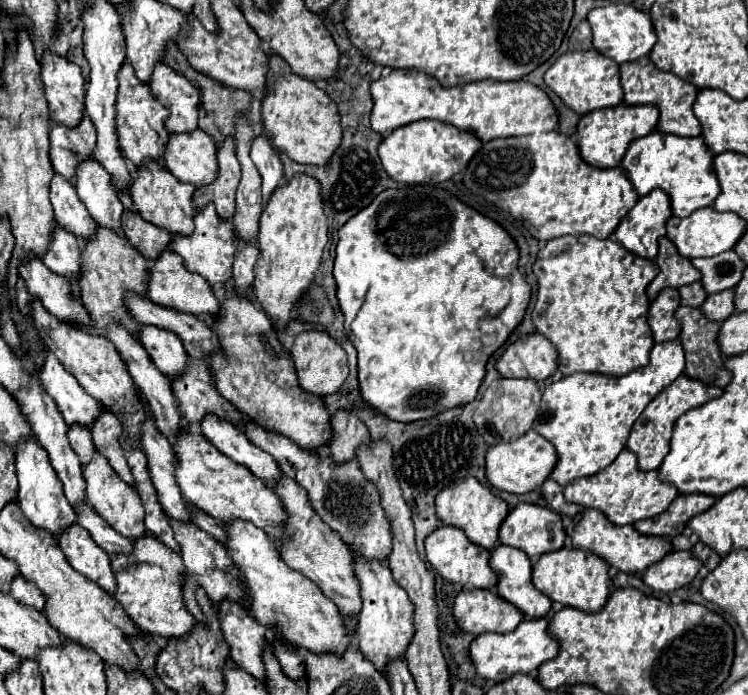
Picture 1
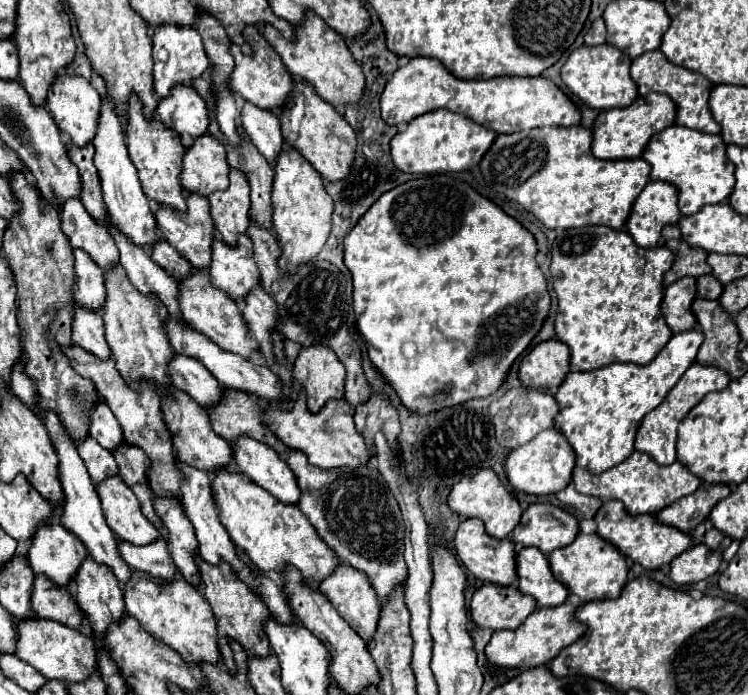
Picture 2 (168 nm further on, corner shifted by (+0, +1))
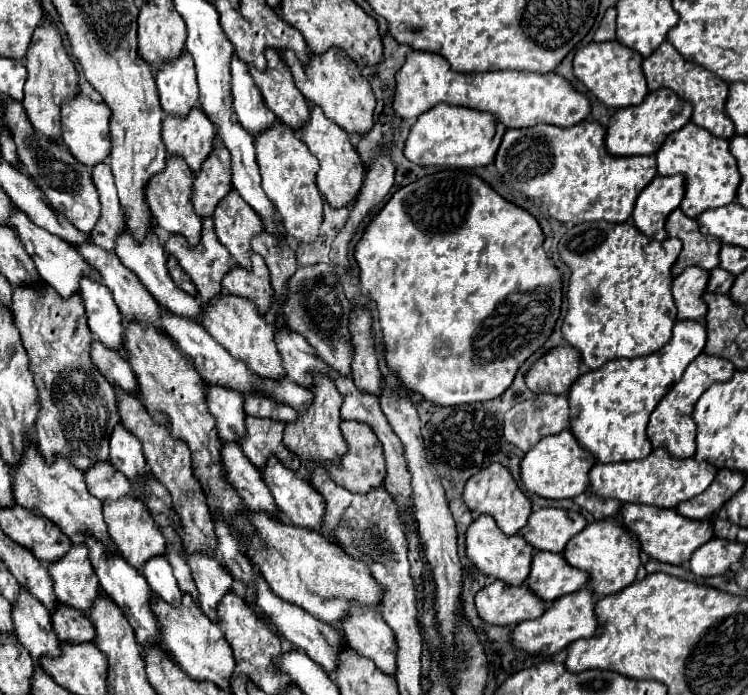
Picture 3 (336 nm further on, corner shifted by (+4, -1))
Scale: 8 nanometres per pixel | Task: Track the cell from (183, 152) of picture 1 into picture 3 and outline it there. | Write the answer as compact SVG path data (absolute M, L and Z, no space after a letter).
M216 147L194 179L192 205L198 217L212 217L218 201L232 191L232 165L226 147Z

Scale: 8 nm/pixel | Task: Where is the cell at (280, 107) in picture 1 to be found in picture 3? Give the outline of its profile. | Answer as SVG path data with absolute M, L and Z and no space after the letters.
M314 107L310 121L300 131L300 139L308 145L312 155L316 155L316 159L320 161L320 171L318 171L318 177L316 177L316 185L318 185L322 197L334 209L340 209L340 207L346 207L348 203L352 203L356 199L356 195L360 193L366 167L364 167L360 155L358 155L358 151L352 147L352 143L348 139L348 133L342 127L338 127L334 121L330 121L322 113L320 107Z

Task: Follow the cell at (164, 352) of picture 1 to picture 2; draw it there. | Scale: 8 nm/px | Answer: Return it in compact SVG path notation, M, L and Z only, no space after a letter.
M176 353L174 359L170 359L168 371L174 387L188 393L202 407L210 407L220 401L222 387L200 361Z

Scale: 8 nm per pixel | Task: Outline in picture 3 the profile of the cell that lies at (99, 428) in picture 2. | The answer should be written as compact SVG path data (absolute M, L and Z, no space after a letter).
M116 425L110 437L110 463L124 473L132 483L144 481L150 473L146 469L146 459L142 453L142 443L122 425Z

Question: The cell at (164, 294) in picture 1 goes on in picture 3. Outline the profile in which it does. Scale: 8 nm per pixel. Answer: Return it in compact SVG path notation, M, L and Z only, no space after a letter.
M222 295L210 301L202 313L202 327L236 359L244 361L256 375L280 381L286 377L282 369L282 359L278 357L278 347L274 347L274 327L258 313L252 301L236 295Z

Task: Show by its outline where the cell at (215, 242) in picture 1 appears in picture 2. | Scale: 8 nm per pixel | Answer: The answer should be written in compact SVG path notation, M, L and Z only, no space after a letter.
M242 235L238 247L226 247L226 243L214 239L208 273L214 287L232 299L242 299L260 279L260 271L252 259L252 241Z

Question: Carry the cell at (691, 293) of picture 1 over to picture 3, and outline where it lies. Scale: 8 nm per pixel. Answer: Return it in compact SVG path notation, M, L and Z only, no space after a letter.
M716 267L710 271L710 281L708 281L708 291L710 293L728 293L732 287L732 273L728 273L722 267Z

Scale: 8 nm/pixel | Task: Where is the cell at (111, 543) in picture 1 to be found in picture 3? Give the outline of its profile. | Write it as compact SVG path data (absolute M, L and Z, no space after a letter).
M152 557L142 565L140 573L146 577L150 589L166 603L178 605L178 601L182 601L182 591L178 589L176 577L172 575L172 569L166 557Z

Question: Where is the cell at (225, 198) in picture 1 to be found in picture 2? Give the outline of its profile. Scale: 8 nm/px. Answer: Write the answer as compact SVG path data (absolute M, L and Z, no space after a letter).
M230 169L230 185L224 191L214 191L208 195L210 201L210 215L214 219L216 235L228 243L236 245L240 233L246 233L248 227L248 179L238 169Z

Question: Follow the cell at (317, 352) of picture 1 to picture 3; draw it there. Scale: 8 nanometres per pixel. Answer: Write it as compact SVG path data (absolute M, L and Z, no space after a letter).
M324 375L314 377L312 393L314 393L312 407L310 409L300 409L298 411L298 421L286 425L284 445L292 453L296 453L304 463L318 463L318 465L334 463L334 465L340 465L340 457L348 449L344 437L342 437L342 431L340 431L340 423L342 423L342 419L340 419L340 401L342 401L342 395L334 387L334 381L324 377Z

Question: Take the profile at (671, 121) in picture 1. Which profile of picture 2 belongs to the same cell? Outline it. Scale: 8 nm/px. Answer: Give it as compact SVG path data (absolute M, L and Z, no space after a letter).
M650 51L650 53L644 53L638 59L634 59L630 73L632 73L632 79L636 81L638 93L642 97L656 91L656 93L666 93L674 101L676 125L698 129L702 133L720 133L720 125L714 121L714 117L708 109L708 91L712 89L712 83L708 79L704 79L702 75L692 73L684 67L672 65L670 61L666 61L666 57L660 51Z

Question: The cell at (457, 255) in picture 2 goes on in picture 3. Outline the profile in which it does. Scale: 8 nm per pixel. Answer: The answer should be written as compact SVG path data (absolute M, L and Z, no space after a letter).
M452 169L438 171L434 175L426 175L414 183L398 189L392 195L392 199L386 203L386 207L368 225L364 237L356 245L354 257L360 267L362 293L366 297L370 297L372 301L376 301L376 305L378 305L388 367L400 375L404 387L424 395L428 401L432 401L436 405L490 401L490 399L500 397L510 387L518 367L528 357L532 357L532 353L536 353L552 335L556 321L560 317L560 309L562 309L562 275L560 275L558 267L546 255L542 243L544 243L542 229L528 211L524 211L522 207L500 197L486 181L482 181L478 175L472 175L468 171L452 171Z

